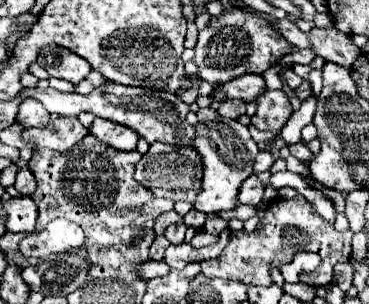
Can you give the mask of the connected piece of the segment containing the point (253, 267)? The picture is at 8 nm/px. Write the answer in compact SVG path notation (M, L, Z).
M296 195L294 199L276 197L274 201L270 201L266 215L260 221L260 227L262 227L260 233L258 231L232 233L228 247L222 251L222 255L202 263L202 273L206 277L232 279L232 281L238 281L244 285L270 287L272 285L270 267L272 265L280 267L284 263L290 263L292 257L302 249L302 251L318 253L322 257L322 263L312 273L300 273L300 281L310 287L316 287L316 285L324 287L334 277L334 265L352 258L352 231L348 229L344 233L338 233L332 225L324 225L324 221L320 221L320 217L316 217L316 213L312 213L312 207L300 195Z

